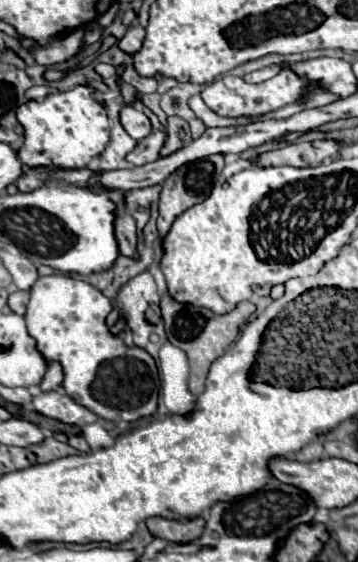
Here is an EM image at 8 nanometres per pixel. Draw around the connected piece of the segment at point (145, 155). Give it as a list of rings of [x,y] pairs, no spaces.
[[[154,131],[142,141],[138,141],[126,159],[132,161],[134,165],[146,165],[148,161],[156,161],[160,157],[160,149],[164,141],[166,141],[166,131]]]

